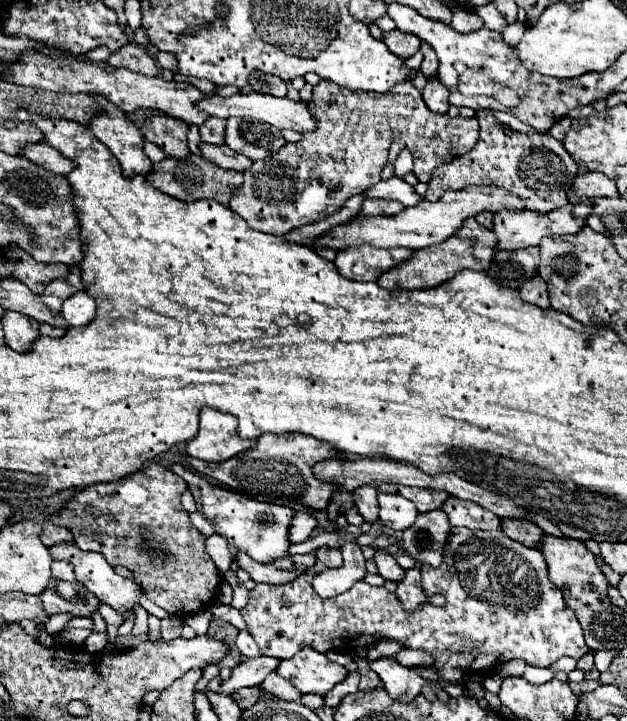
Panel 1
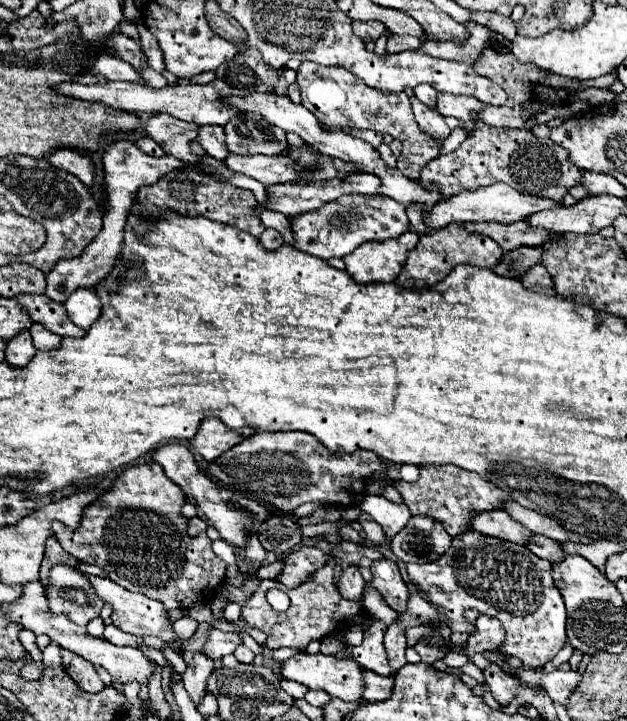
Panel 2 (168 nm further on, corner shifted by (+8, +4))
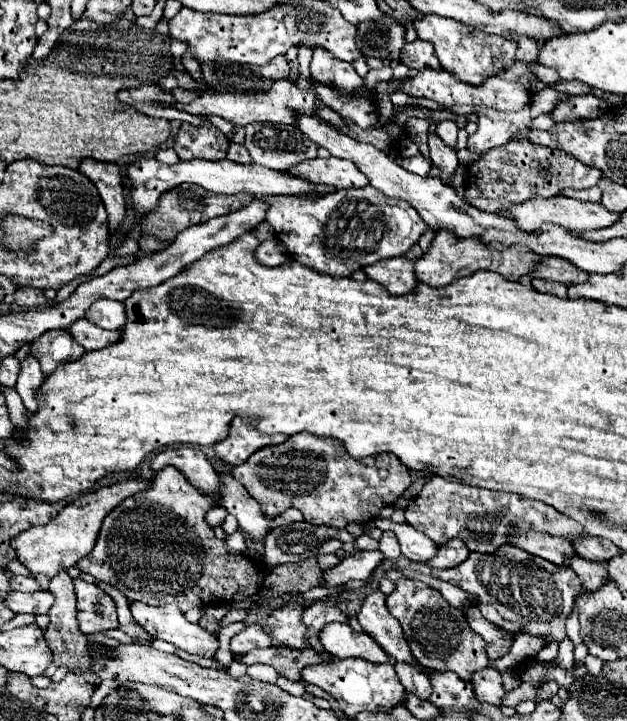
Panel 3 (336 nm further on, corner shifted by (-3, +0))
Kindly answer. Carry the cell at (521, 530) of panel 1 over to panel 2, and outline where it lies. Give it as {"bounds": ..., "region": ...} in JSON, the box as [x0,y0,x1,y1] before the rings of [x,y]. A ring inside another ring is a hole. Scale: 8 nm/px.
{"bounds":[527,535,563,563],"region":[[[533,535],[533,539],[529,541],[527,549],[529,549],[531,553],[535,553],[537,557],[547,559],[547,561],[551,561],[551,563],[557,563],[557,561],[561,561],[561,557],[563,557],[563,547],[561,547],[561,543],[553,541],[553,539],[549,539],[549,537],[543,537],[543,535]]]}

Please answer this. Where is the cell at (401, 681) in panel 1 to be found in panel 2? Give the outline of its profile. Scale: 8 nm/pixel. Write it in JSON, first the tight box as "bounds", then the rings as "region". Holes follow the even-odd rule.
{"bounds":[329,621,391,677],"region":[[[373,621],[373,625],[365,631],[365,639],[361,645],[351,647],[345,643],[343,633],[329,633],[329,637],[337,637],[343,641],[341,651],[337,651],[339,657],[353,657],[357,663],[361,663],[365,669],[389,677],[391,675],[391,667],[387,663],[387,653],[383,647],[383,631],[387,629],[385,623],[381,621]]]}

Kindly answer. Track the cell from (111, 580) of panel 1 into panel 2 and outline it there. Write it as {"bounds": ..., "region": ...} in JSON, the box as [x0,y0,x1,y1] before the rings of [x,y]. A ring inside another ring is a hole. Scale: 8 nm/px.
{"bounds":[87,575,177,647],"region":[[[87,575],[91,585],[95,587],[97,595],[111,603],[113,605],[113,623],[123,629],[125,633],[131,633],[131,635],[137,635],[137,637],[159,637],[161,641],[165,641],[169,647],[173,647],[177,643],[177,635],[173,631],[173,623],[169,621],[167,617],[167,611],[165,607],[159,603],[159,601],[153,601],[153,599],[147,599],[145,595],[141,593],[131,593],[123,587],[119,587],[117,583],[109,581],[107,577],[93,577],[93,575]]]}

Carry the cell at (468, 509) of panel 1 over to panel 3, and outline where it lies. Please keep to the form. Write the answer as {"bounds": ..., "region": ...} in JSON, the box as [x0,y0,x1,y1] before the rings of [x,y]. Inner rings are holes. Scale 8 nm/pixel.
{"bounds":[508,531,574,565],"region":[[[528,531],[528,533],[516,533],[508,537],[508,541],[514,547],[520,547],[536,557],[542,557],[546,561],[552,561],[556,565],[564,565],[564,557],[572,557],[574,549],[568,539],[548,535],[548,533],[538,533],[538,531]]]}

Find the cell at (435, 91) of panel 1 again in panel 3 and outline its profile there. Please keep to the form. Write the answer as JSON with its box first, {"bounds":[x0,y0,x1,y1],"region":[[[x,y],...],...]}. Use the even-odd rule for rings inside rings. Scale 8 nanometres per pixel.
{"bounds":[428,133,458,183],"region":[[[436,133],[428,135],[428,147],[430,147],[430,159],[442,169],[442,181],[448,183],[450,175],[454,175],[454,169],[458,167],[458,159],[456,159],[456,151],[452,147],[448,147]]]}

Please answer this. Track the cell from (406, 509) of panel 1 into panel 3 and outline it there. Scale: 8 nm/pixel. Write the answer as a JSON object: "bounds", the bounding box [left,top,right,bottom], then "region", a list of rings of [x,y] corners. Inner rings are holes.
{"bounds":[374,517,436,561],"region":[[[377,517],[374,520],[377,528],[384,531],[394,531],[402,549],[402,555],[406,555],[412,561],[428,561],[436,555],[436,543],[418,529],[414,529],[410,523],[394,523],[391,519]]]}

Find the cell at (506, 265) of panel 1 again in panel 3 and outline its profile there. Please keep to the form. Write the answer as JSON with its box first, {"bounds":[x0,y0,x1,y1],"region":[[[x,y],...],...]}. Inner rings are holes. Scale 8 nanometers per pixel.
{"bounds":[530,257,588,285],"region":[[[542,257],[542,261],[534,267],[530,277],[542,277],[570,285],[570,283],[584,283],[588,279],[588,273],[584,273],[582,269],[560,257]]]}

